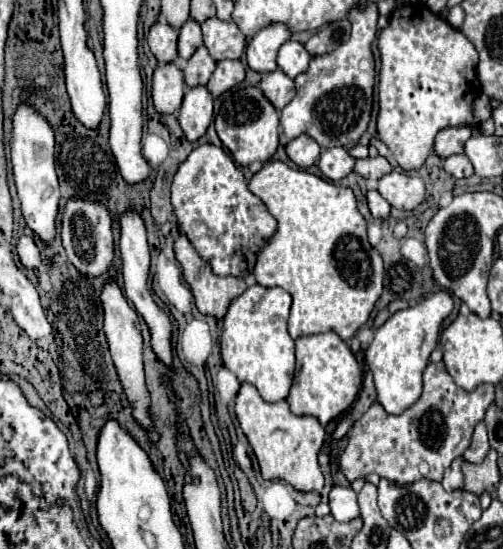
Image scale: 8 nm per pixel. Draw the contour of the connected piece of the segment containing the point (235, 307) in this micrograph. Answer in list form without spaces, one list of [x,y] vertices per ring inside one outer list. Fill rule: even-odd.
[[[251,285],[229,305],[221,329],[223,365],[237,375],[241,383],[257,387],[267,403],[277,403],[289,395],[295,373],[293,339],[287,333],[291,295],[281,287]]]

